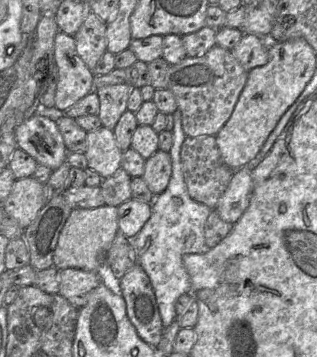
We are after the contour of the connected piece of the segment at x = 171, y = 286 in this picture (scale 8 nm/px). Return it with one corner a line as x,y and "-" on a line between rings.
179,109
173,113
174,127
173,143
170,149
172,173
167,188
157,195
152,203
150,218
143,225
138,234
130,240
131,247
135,250
136,263
140,265
150,279
163,327
168,327
176,318
175,303
183,294
190,294
190,278
183,265
183,256
186,254
205,253
209,248
205,243
204,226
212,208
194,201
187,189
181,168
181,147
186,138
182,128
182,114

